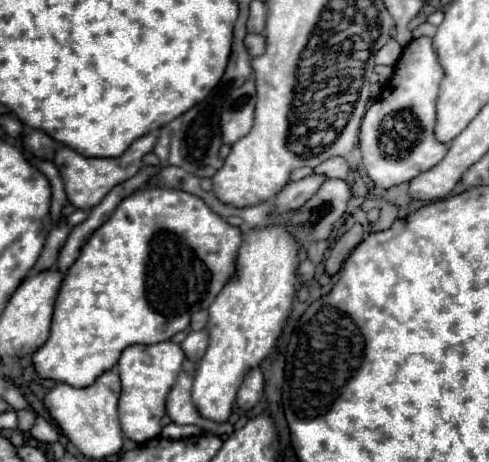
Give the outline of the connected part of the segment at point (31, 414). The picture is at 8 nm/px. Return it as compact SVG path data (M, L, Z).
M18 410L16 414L18 414L18 420L20 420L18 428L22 432L28 432L34 426L34 422L36 422L36 412L34 410Z

